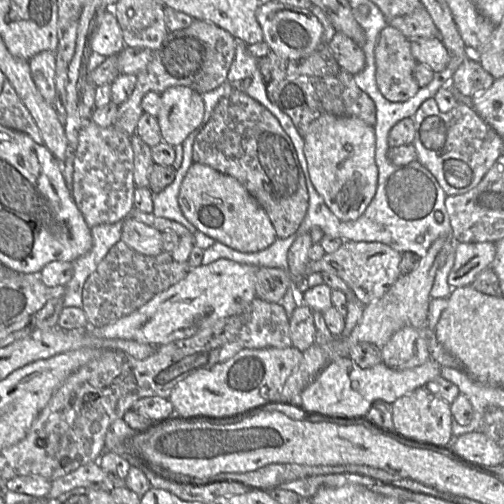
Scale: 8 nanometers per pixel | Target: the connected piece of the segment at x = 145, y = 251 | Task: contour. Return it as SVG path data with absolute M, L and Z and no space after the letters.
M131 215L123 221L121 240L134 251L146 256L157 256L164 251L162 232Z

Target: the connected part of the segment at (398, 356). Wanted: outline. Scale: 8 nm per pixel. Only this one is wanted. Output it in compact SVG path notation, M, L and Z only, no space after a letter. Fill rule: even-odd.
M406 326L394 333L381 348L382 362L394 370L420 366L430 359L427 328Z

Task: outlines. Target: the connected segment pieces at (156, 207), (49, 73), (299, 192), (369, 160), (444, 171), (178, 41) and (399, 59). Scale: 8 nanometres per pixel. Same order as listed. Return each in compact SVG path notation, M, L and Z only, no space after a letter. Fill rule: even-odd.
M175 178L162 192L154 194L152 214L178 222L194 234L199 230L185 218L178 203L178 195L182 181L183 179Z
M42 51L29 60L32 79L46 102L53 104L55 90L56 54Z
M233 88L218 101L209 121L193 142L192 160L236 178L265 210L277 238L287 238L300 227L308 210L309 195L297 151L279 120L242 90Z
M323 114L310 124L303 139L310 179L326 206L341 221L359 218L377 189L374 127L357 117Z
M429 98L413 119L417 160L432 173L447 196L464 194L476 187L502 154L503 138L466 104L458 103L452 110L442 112L435 99Z
M195 19L185 29L168 32L146 68L137 75L137 82L130 97L118 107L113 127L128 136L134 135L137 123L144 113L141 102L148 92L161 94L173 86L186 86L202 95L216 89L227 81L236 47L237 40L229 32L203 20Z
M387 24L375 45L376 82L387 100L405 102L417 93L419 86L413 75L416 63L410 40Z

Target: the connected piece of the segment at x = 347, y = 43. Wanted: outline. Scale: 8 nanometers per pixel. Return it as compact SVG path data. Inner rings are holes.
M336 31L328 46L342 70L355 75L365 68L362 48L345 34Z

